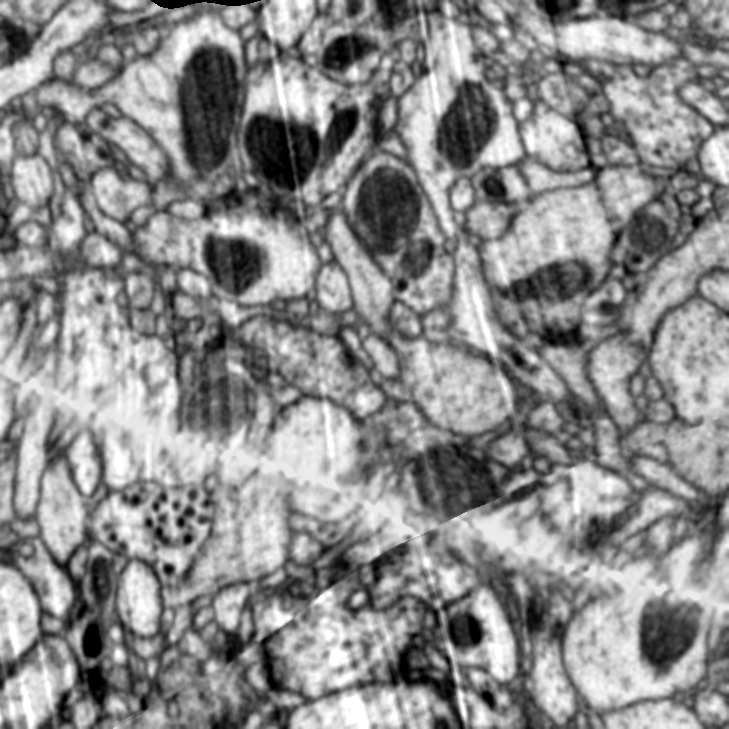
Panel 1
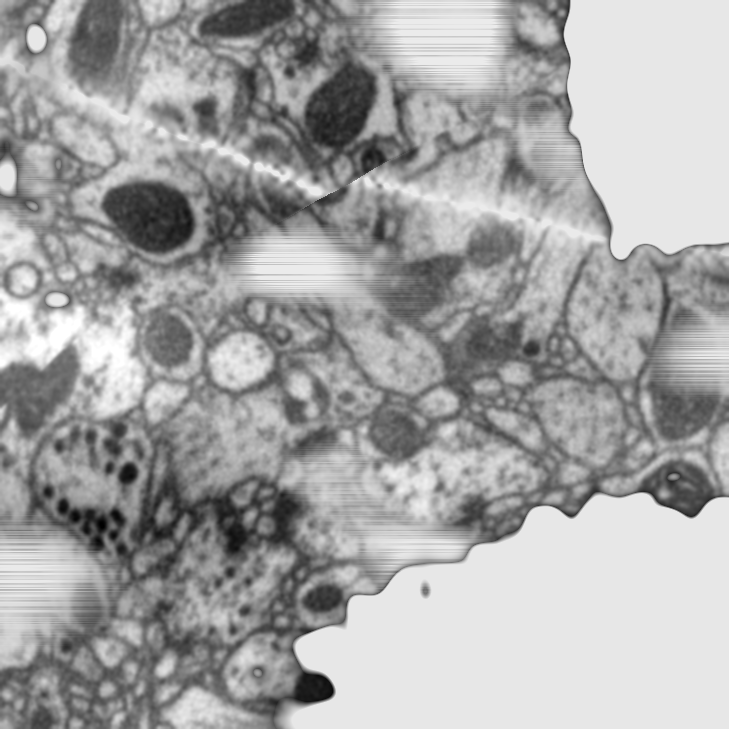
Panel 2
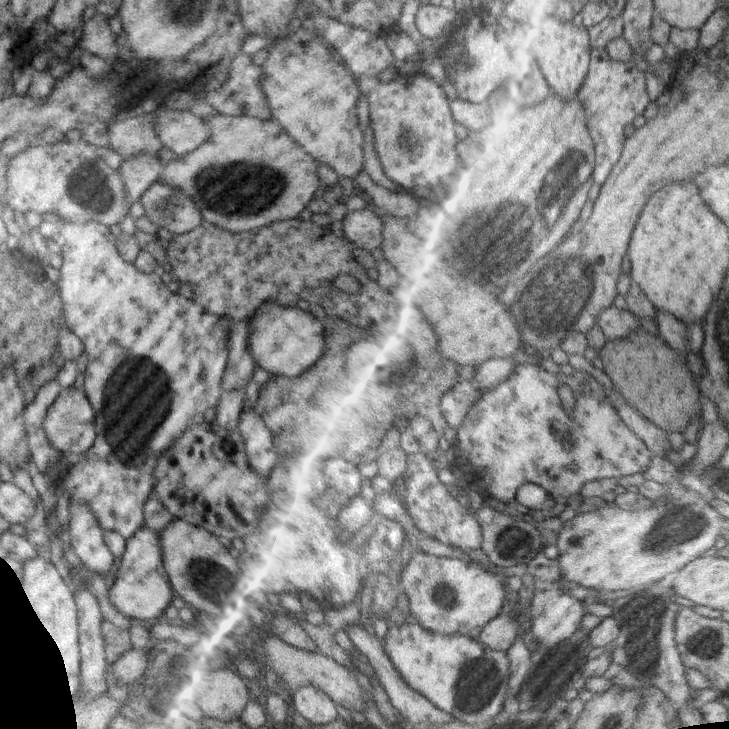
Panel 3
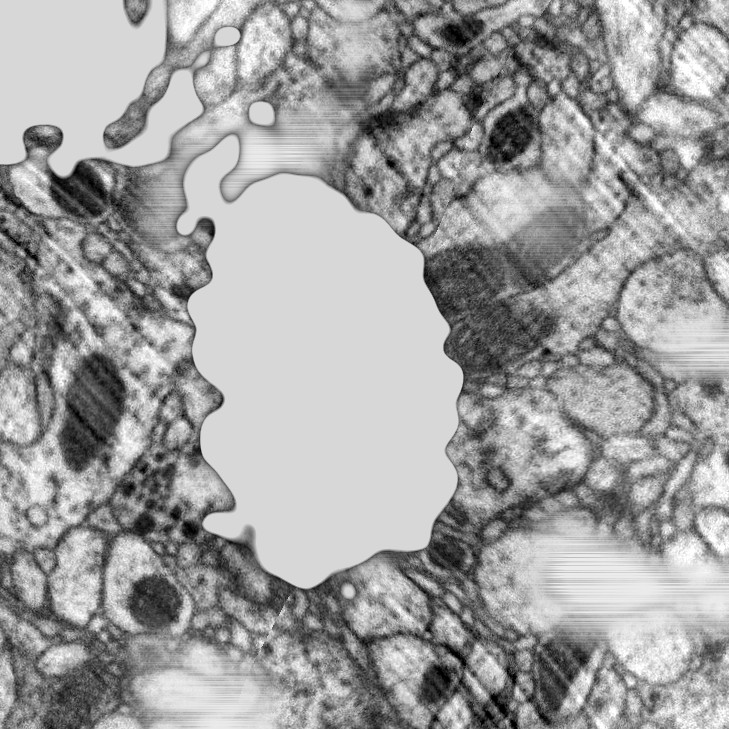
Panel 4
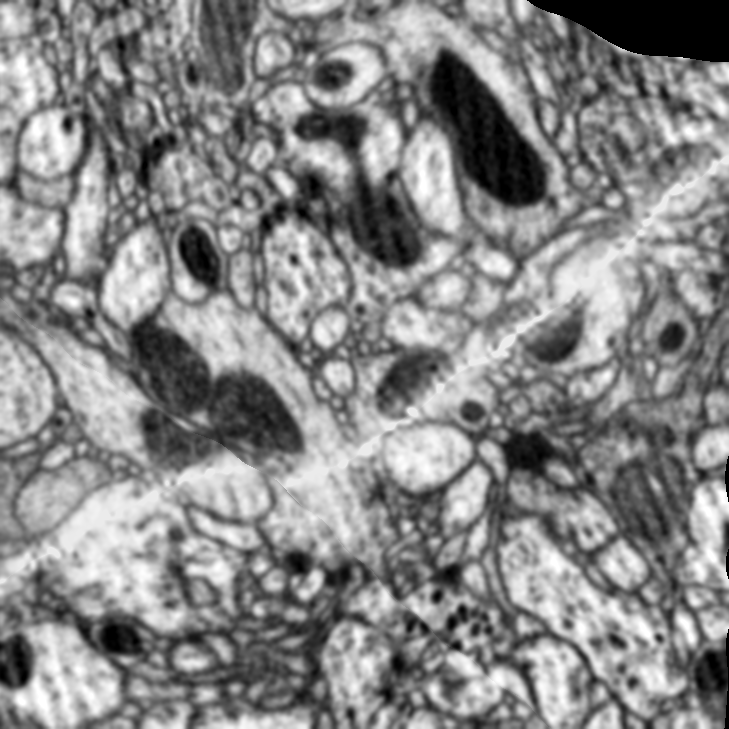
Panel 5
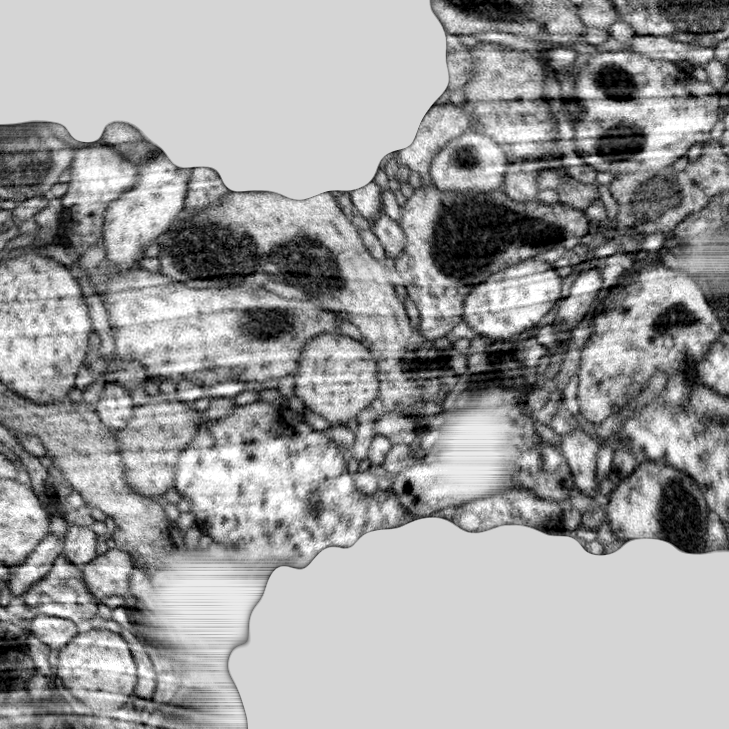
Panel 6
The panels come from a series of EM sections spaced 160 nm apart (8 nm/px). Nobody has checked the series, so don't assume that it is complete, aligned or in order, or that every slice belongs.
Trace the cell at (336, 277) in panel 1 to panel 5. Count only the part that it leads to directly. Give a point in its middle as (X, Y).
(337, 375)

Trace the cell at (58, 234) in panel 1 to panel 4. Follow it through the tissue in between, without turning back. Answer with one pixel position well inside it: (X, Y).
(112, 367)

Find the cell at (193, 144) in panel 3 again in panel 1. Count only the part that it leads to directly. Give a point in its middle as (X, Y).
(143, 152)

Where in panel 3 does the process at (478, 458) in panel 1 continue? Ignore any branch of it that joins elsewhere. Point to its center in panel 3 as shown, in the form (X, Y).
(454, 406)

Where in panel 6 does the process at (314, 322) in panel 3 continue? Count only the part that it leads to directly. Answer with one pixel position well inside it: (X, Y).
(503, 307)

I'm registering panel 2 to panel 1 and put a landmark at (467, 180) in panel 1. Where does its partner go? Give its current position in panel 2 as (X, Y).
(354, 155)

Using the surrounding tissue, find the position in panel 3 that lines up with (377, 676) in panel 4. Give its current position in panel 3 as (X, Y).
(432, 685)

